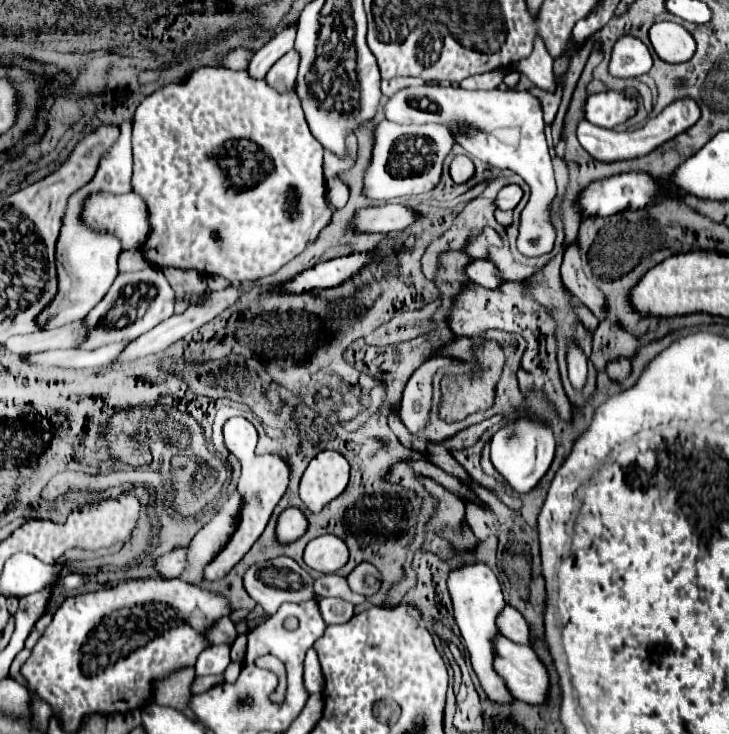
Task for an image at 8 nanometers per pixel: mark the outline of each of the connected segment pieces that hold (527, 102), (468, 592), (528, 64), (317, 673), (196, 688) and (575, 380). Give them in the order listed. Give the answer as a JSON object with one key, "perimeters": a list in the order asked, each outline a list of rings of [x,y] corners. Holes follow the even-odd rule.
{"perimeters":[[[[421,85],[421,87],[405,87],[401,91],[397,91],[395,95],[391,95],[387,99],[387,103],[383,105],[383,113],[389,121],[393,123],[401,123],[401,125],[411,125],[411,123],[447,123],[453,133],[457,133],[457,143],[471,155],[481,159],[483,163],[497,167],[497,169],[511,169],[517,175],[521,175],[525,179],[525,183],[531,187],[531,199],[527,203],[527,207],[523,209],[521,215],[521,227],[519,227],[519,239],[517,239],[517,247],[523,255],[541,255],[553,249],[555,243],[555,229],[549,223],[549,205],[555,197],[555,179],[553,179],[553,165],[551,165],[551,155],[549,155],[549,147],[545,141],[545,133],[543,133],[543,111],[541,111],[541,103],[529,95],[527,91],[467,91],[461,87],[429,87],[429,85]],[[467,121],[471,123],[471,133],[467,135],[459,135],[459,125]]],[[[473,563],[473,565],[461,565],[449,575],[449,593],[453,599],[453,611],[455,611],[455,621],[461,629],[461,637],[465,641],[465,647],[469,651],[473,669],[479,677],[479,683],[487,695],[489,701],[497,703],[499,707],[509,707],[513,705],[513,693],[505,685],[505,679],[495,671],[495,639],[501,635],[497,617],[501,615],[505,607],[505,599],[501,593],[501,585],[495,577],[495,573],[483,565],[483,563]]],[[[535,41],[533,55],[517,61],[513,65],[515,71],[527,75],[539,89],[547,93],[555,93],[555,75],[553,75],[553,57],[545,53],[545,47],[541,41]]],[[[311,647],[305,657],[305,687],[309,689],[309,693],[321,693],[323,685],[325,685],[325,679],[321,673],[319,657],[317,657],[315,647]]],[[[213,675],[213,677],[195,677],[193,683],[191,683],[191,693],[203,693],[207,689],[211,689],[213,685],[221,683],[223,681],[223,675]]],[[[571,347],[567,353],[567,361],[569,361],[569,379],[575,391],[583,391],[585,383],[587,383],[587,359],[585,355]]]]}

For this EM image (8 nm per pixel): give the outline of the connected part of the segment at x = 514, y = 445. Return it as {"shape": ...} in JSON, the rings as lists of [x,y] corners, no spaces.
{"shape":[[[519,419],[515,423],[507,421],[491,439],[491,463],[507,481],[507,485],[517,493],[529,493],[541,481],[553,461],[553,451],[555,439],[551,429],[529,419]]]}

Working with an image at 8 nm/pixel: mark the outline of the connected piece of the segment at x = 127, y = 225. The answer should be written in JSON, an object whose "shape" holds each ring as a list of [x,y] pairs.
{"shape":[[[97,191],[97,193],[89,195],[81,207],[83,225],[93,229],[95,233],[101,233],[101,235],[109,233],[109,235],[117,237],[121,241],[123,251],[129,251],[133,247],[141,247],[141,241],[145,241],[145,229],[149,229],[147,219],[149,219],[149,213],[145,209],[145,201],[141,201],[141,197],[137,197],[133,191],[123,193],[123,195]]]}

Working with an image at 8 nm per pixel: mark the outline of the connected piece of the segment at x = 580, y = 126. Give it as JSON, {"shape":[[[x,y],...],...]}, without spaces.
{"shape":[[[683,99],[683,101],[671,103],[669,107],[665,107],[661,111],[661,115],[657,115],[655,119],[649,119],[641,129],[633,129],[633,131],[603,129],[603,127],[597,127],[597,125],[591,125],[589,121],[579,121],[577,123],[577,139],[579,139],[581,147],[591,157],[595,157],[599,161],[625,161],[625,159],[637,159],[637,157],[651,153],[661,143],[665,143],[665,141],[673,139],[675,135],[683,133],[685,129],[689,129],[697,119],[699,119],[697,103],[691,101],[691,99]]]}

